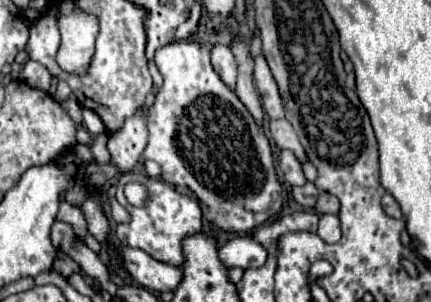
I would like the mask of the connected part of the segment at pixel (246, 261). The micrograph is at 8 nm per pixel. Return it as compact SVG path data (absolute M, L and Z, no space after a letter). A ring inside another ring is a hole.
M237 236L225 242L219 250L219 260L227 268L233 266L239 266L243 270L259 268L261 264L265 264L265 258L267 258L265 248L261 248L261 244L253 240L253 236Z

